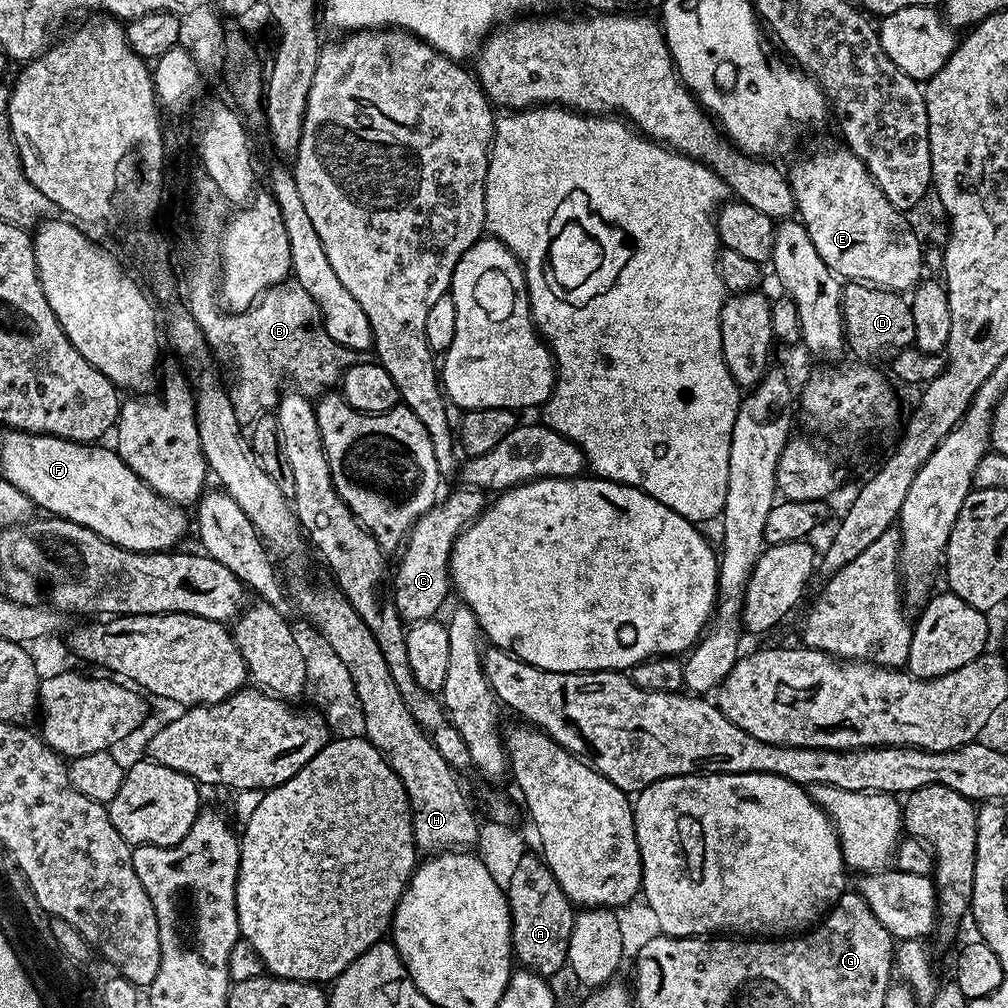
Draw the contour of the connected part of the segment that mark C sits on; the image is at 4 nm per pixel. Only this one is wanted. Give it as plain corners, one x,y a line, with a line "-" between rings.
457,487
457,492
452,492
448,497
437,499
430,510
426,510
426,514
422,514
422,518
418,518
418,522
414,522
414,526
408,531
408,539
402,545
402,553
404,557
400,560
400,565
395,565
394,579
391,581
390,588
394,593
396,608
400,611
400,619
405,622
417,622
433,619
437,615
435,613
444,604
444,599
450,593
450,573
448,571
448,563
452,557
452,544
460,533
464,531
466,525
479,518
484,513
486,507
486,496
481,489

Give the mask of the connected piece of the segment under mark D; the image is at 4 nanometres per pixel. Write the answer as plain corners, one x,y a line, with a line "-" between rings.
848,282
841,287
840,290
840,309
844,315
844,335
846,337
846,348
850,353
853,352
853,357
859,358
861,361
868,362
873,358
871,356
876,356
879,352
884,352
887,348
892,348
891,350
899,350
901,348
909,347
914,341
914,318
912,317
912,310
909,301
905,299
901,293
898,292
888,292
885,288
873,288
870,284
862,284
859,282

